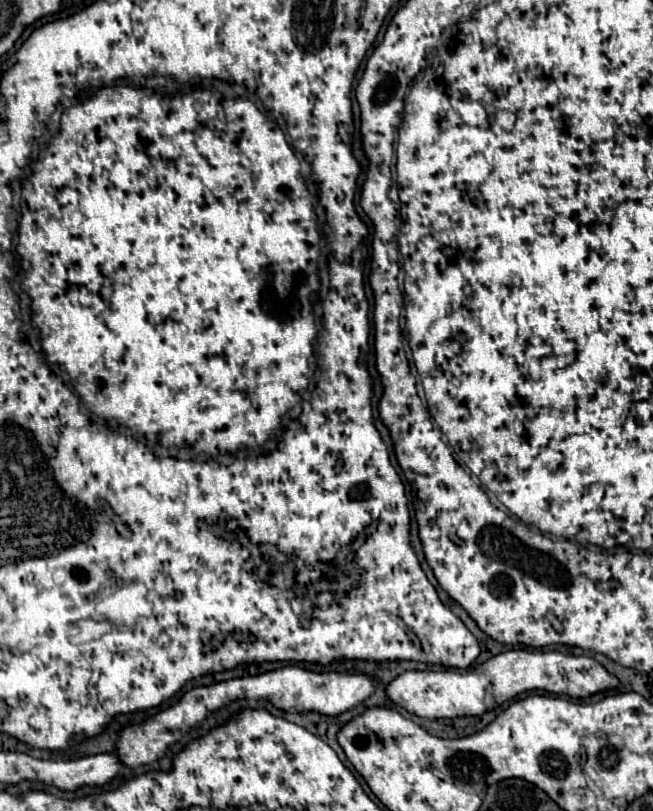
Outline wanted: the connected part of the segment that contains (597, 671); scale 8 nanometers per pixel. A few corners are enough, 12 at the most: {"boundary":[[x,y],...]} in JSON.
{"boundary":[[509,650],[471,670],[399,674],[387,696],[429,720],[477,716],[529,690],[619,686],[589,656]]}

